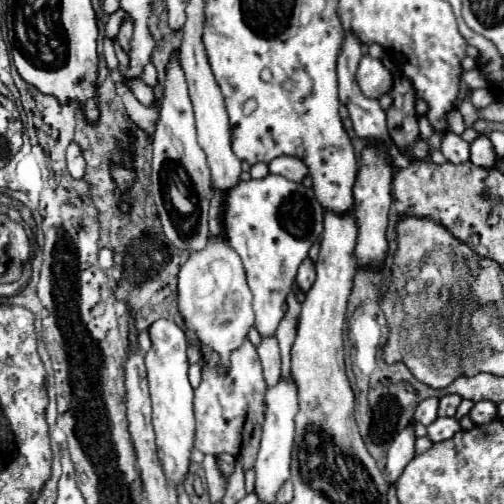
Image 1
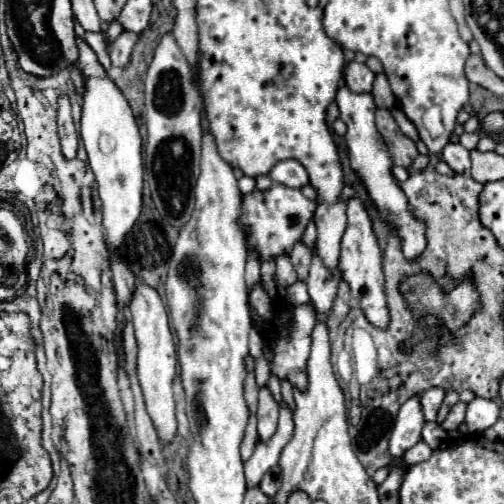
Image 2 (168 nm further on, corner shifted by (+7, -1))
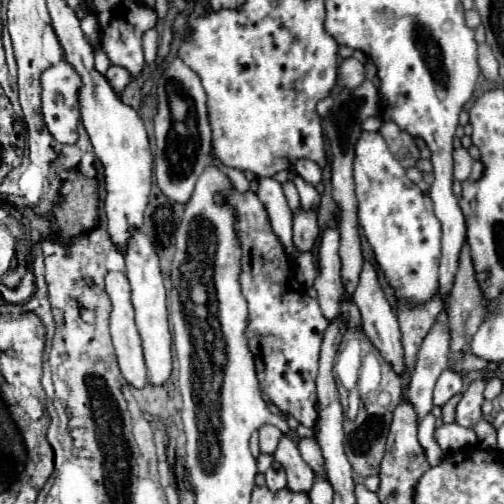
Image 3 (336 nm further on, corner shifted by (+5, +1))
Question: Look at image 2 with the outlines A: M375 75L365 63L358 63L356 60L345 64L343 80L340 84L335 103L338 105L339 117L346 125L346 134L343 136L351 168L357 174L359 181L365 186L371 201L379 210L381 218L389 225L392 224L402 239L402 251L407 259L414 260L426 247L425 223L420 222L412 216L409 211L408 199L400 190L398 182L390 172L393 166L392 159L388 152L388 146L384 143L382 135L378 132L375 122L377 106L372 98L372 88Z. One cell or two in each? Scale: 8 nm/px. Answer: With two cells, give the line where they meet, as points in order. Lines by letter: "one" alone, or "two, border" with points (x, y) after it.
A: two, border (342, 84), (354, 92), (370, 94)

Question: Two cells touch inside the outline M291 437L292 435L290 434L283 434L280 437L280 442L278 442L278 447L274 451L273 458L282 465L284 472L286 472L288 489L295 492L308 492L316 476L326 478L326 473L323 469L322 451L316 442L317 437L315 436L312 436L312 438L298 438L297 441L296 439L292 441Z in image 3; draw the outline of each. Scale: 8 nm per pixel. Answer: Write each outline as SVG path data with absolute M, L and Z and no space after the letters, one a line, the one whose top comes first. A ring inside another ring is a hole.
M283 434L278 442L278 447L274 451L273 458L277 461L284 472L286 472L287 488L295 492L310 491L317 474L310 468L310 465L302 459L297 441L290 439L292 435Z
M312 436L312 438L298 438L297 446L302 455L302 459L314 470L314 474L317 474L317 477L326 478L326 473L323 469L322 451L316 439L317 437L315 436Z

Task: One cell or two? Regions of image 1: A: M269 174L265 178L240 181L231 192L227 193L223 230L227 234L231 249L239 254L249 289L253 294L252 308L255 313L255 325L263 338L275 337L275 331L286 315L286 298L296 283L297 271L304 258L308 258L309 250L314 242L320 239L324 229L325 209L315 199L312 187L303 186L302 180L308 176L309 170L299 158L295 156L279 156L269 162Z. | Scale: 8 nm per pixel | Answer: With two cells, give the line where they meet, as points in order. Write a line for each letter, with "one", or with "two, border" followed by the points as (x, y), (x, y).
A: two, border (269, 173), (282, 175), (292, 181), (299, 181), (301, 183)

